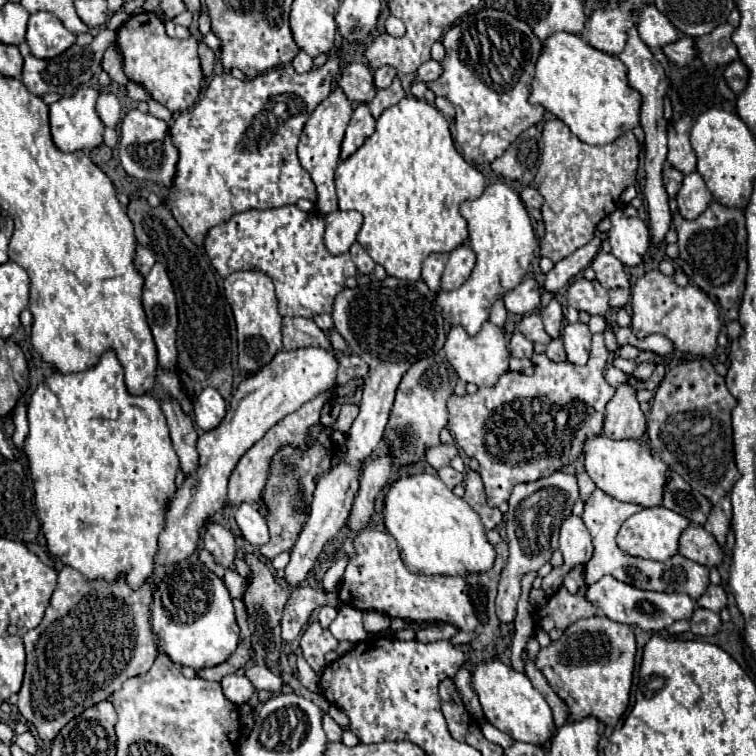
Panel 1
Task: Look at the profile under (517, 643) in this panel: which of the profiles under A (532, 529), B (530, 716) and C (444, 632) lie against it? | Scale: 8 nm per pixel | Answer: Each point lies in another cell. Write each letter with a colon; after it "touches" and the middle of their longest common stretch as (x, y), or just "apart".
A: touches (520, 593)
B: touches (515, 669)
C: apart

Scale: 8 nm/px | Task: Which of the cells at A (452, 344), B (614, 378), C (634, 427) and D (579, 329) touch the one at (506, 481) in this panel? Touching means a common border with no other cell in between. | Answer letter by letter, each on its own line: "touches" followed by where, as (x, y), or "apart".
A: touches (495, 383)
B: touches (606, 379)
C: touches (605, 410)
D: touches (588, 356)

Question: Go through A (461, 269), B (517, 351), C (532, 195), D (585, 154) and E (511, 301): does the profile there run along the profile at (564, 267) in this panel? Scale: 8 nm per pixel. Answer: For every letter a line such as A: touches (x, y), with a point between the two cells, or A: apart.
A: apart
B: apart
C: apart
D: touches (576, 249)
E: touches (541, 297)

